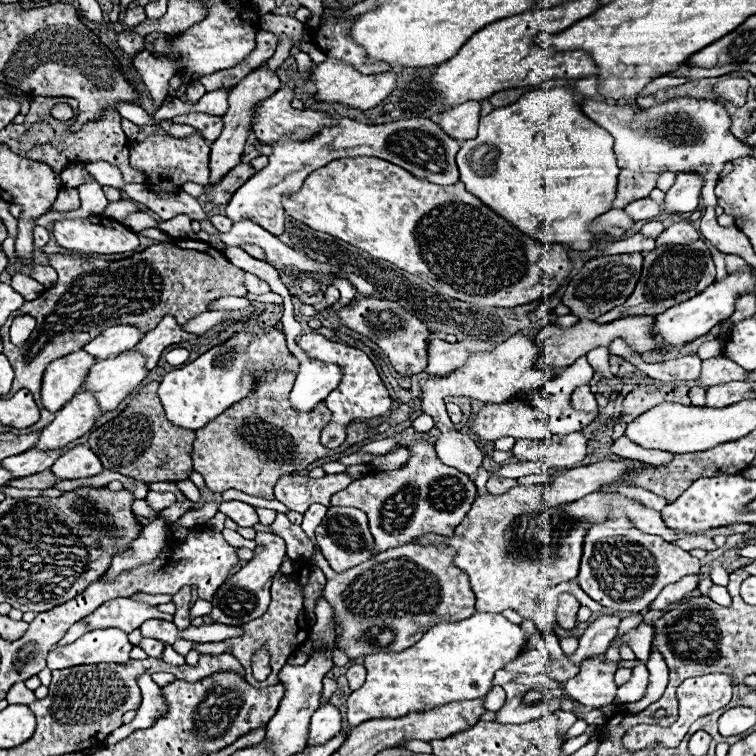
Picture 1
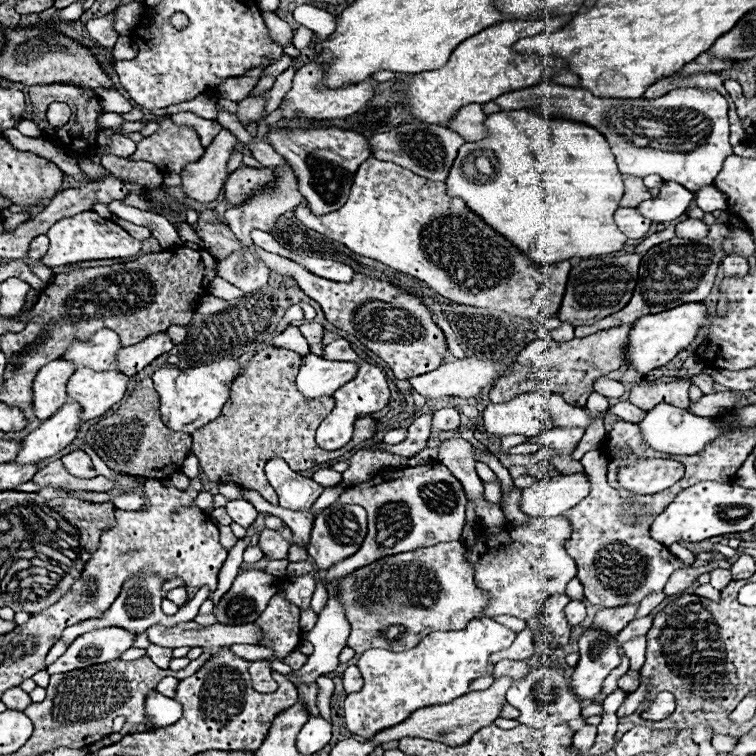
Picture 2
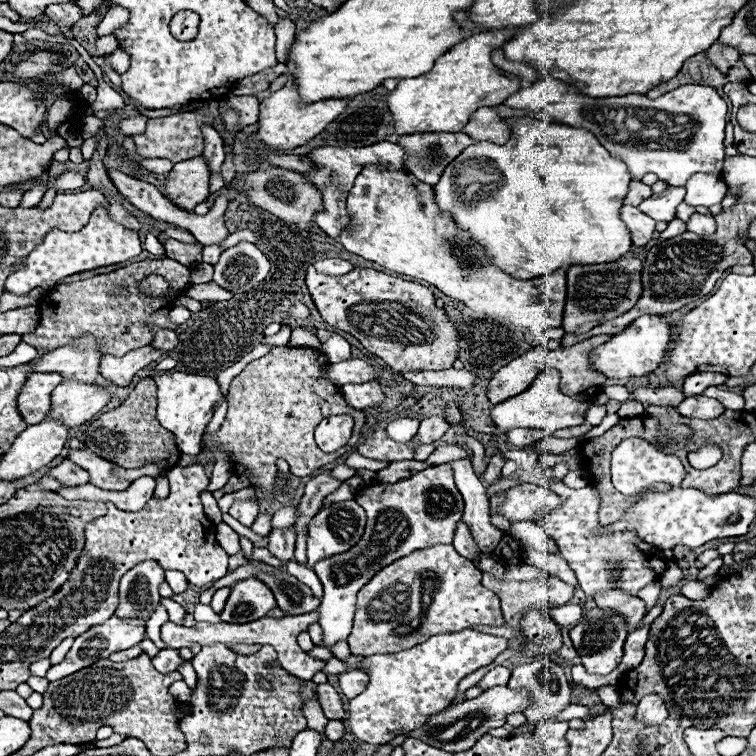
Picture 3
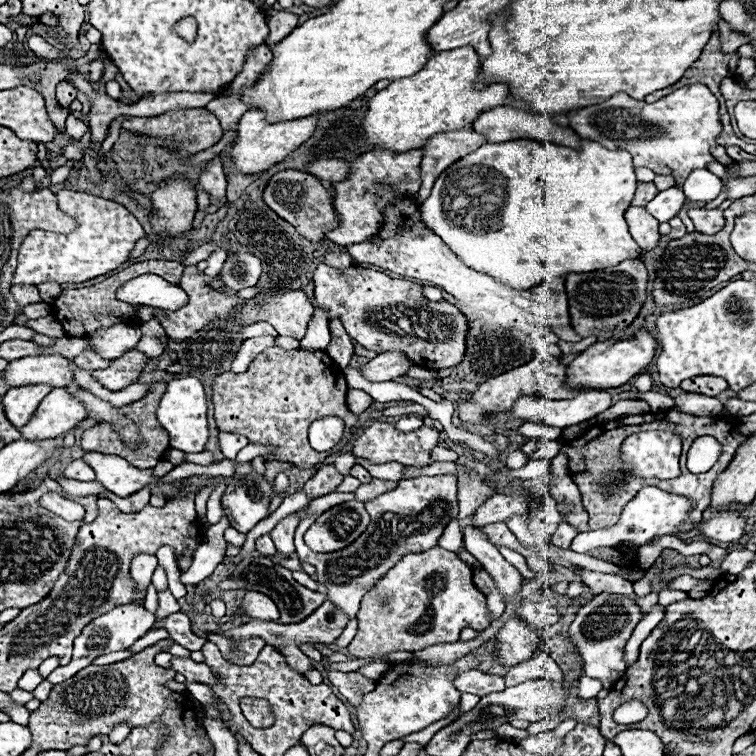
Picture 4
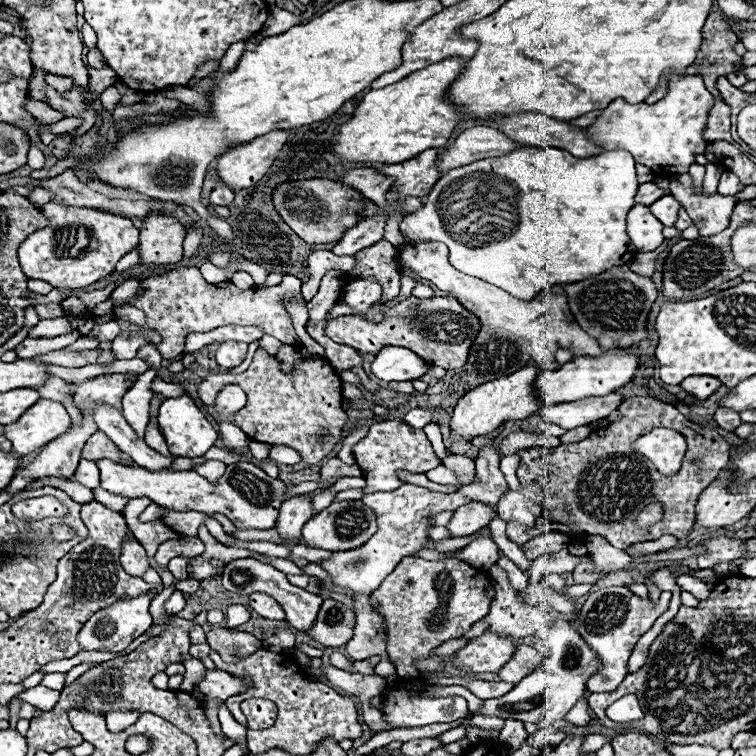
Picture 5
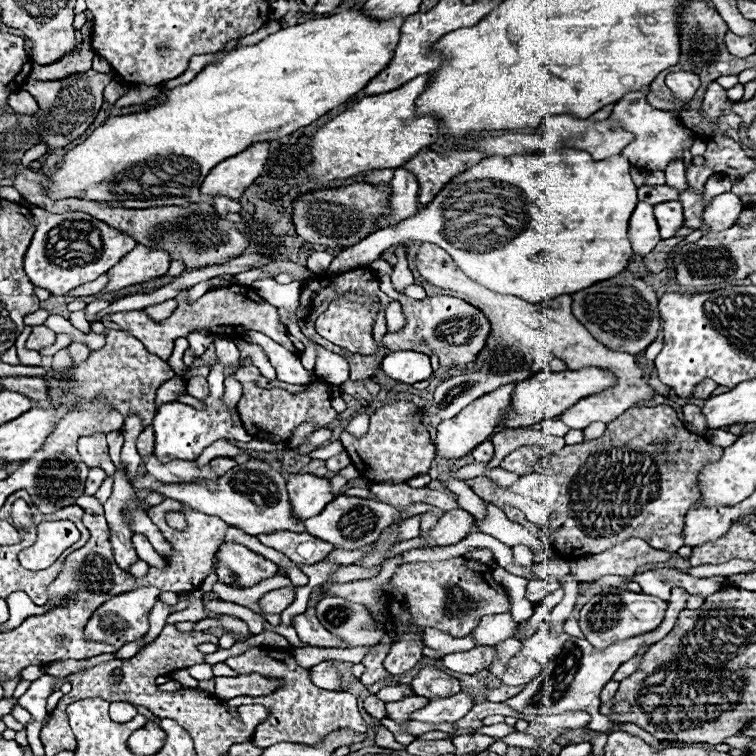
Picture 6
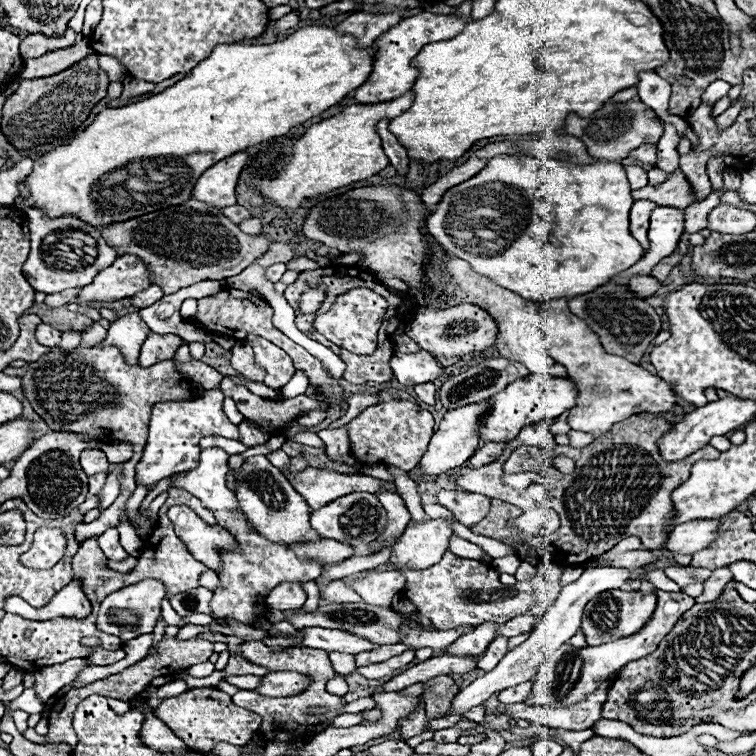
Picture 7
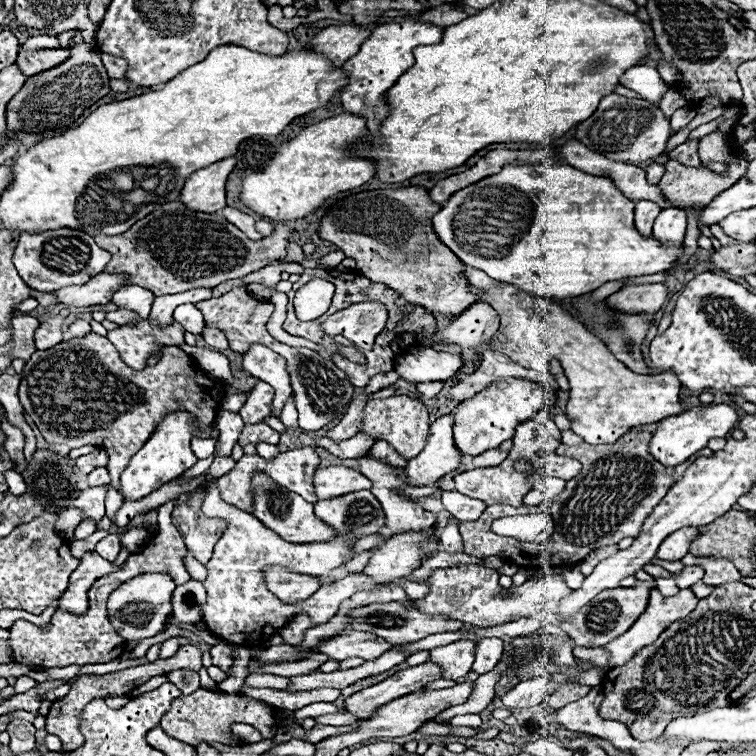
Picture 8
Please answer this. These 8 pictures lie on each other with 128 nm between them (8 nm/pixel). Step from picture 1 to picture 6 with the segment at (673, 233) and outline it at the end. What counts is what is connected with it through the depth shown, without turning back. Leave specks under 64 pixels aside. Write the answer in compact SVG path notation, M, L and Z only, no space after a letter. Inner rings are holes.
M676 158L666 166L666 184L680 190L680 192L686 188L686 172L684 172L682 160ZM724 192L708 202L708 206L702 210L702 222L708 224L712 232L728 230L736 224L740 212L744 210L740 198L732 192Z

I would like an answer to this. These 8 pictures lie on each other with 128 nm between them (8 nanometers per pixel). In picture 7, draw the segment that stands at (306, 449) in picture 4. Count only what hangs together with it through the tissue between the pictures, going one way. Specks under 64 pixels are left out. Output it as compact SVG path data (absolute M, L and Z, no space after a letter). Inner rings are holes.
M227 376L221 381L220 389L224 396L228 396L236 402L236 406L244 414L244 418L248 418L252 422L260 422L260 424L264 422L264 428L272 430L272 432L282 428L288 420L294 420L308 410L316 410L316 406L324 408L324 402L318 402L304 394L296 396L292 400L280 400L280 398L266 400L266 398L252 394L250 390L231 381Z

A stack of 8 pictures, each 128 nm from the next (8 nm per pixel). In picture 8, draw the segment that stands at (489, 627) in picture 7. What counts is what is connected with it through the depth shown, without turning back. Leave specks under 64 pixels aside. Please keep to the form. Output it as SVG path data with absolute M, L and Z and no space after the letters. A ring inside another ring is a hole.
M460 640L448 646L430 650L428 662L434 662L442 668L442 678L460 678L466 676L474 662L474 646L478 642Z

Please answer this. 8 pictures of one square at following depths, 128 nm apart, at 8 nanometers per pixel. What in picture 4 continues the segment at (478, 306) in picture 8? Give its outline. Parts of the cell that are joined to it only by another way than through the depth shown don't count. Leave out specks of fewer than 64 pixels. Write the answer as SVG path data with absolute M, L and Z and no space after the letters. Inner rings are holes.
M320 264L314 272L314 298L318 306L326 308L330 312L330 318L340 318L346 332L352 340L356 340L366 350L384 352L384 350L400 350L404 352L416 366L428 368L428 370L440 370L440 368L452 368L458 366L466 354L466 334L468 334L468 322L466 316L450 302L430 302L422 296L422 286L408 282L408 280L394 280L382 272L368 270L368 268L346 268L346 270L334 270L326 264Z

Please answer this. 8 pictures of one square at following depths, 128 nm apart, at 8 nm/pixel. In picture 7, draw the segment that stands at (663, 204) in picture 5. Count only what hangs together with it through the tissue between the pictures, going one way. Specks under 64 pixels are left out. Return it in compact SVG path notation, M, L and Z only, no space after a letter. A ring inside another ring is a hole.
M656 206L650 216L650 230L648 230L650 250L648 250L648 254L636 266L618 274L614 278L614 282L626 284L636 274L650 274L652 268L662 258L670 256L676 250L682 232L684 232L684 212L678 208L670 208L670 206Z

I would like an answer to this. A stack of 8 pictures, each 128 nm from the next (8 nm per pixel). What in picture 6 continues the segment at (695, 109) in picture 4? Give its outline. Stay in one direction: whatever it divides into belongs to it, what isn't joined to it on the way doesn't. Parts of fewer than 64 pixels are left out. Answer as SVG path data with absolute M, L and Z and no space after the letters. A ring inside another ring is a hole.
M672 72L666 76L666 84L678 96L678 102L686 104L696 94L696 86L700 86L700 78L692 72ZM630 92L626 94L622 100L616 102L612 118L616 118L618 122L622 122L622 126L630 132L636 134L636 140L630 142L624 150L622 156L626 156L632 166L644 168L644 170L664 170L664 166L672 160L672 158L684 158L686 150L690 148L690 144L694 142L694 132L690 132L688 128L684 128L678 118L676 112L664 112L664 110L656 110L650 104L646 104L646 96L642 92Z

